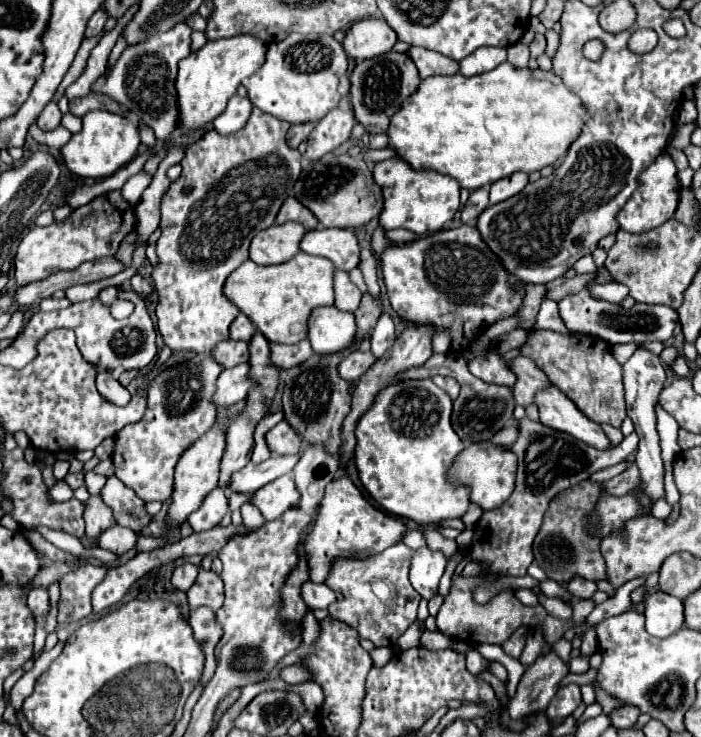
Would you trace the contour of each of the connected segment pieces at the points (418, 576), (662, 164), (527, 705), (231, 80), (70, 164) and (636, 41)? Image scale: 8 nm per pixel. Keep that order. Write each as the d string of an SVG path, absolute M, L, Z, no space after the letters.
M427 547L415 551L411 559L409 581L423 599L429 601L433 595L437 595L437 585L441 575L445 573L445 567L447 567L447 559L443 553L431 551Z
M663 153L657 157L655 165L651 165L651 169L647 169L641 175L641 185L639 189L631 195L631 199L625 203L625 207L619 211L619 225L621 229L629 231L629 233L645 233L651 231L659 225L663 225L665 221L669 221L677 209L679 203L679 181L677 181L677 167L673 163L673 159Z
M555 655L537 657L521 677L517 695L509 701L511 719L527 719L531 713L545 711L553 695L557 693L559 681L569 673L569 667Z
M235 35L229 39L209 41L199 51L191 53L179 63L177 75L177 95L179 95L179 129L181 133L195 131L211 123L219 113L223 113L231 95L243 79L259 71L265 61L267 43L259 41L255 35Z
M91 111L83 117L83 129L71 135L71 139L61 147L61 161L77 177L103 179L127 165L137 155L137 147L139 131L135 123L109 111Z
M640 28L632 34L628 41L630 50L637 54L650 52L658 43L652 29Z

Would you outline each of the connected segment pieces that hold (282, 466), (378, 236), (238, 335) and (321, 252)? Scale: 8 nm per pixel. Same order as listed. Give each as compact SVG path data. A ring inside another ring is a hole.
M299 453L291 457L275 457L271 455L267 461L255 465L247 463L241 471L237 471L231 479L229 489L239 493L255 493L259 487L267 485L269 481L293 471L293 467L299 463Z
M377 227L377 229L373 231L373 237L371 237L371 247L373 247L375 255L381 257L383 247L387 247L387 245L393 245L393 241L389 241L389 239L385 237L385 231L383 231L381 227Z
M239 313L237 319L231 323L231 339L235 341L251 341L255 331L255 325L243 313Z
M311 229L303 235L299 247L309 255L329 259L341 271L359 265L359 241L351 229Z

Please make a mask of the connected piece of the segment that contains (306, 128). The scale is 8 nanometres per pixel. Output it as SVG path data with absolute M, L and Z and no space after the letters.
M303 123L303 125L291 125L291 129L287 131L287 145L291 145L291 149L297 149L301 141L305 141L311 133L311 129L315 127L315 123Z

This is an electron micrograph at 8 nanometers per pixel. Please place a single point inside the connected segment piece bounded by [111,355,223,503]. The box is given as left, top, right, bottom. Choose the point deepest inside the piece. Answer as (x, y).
(179, 410)

